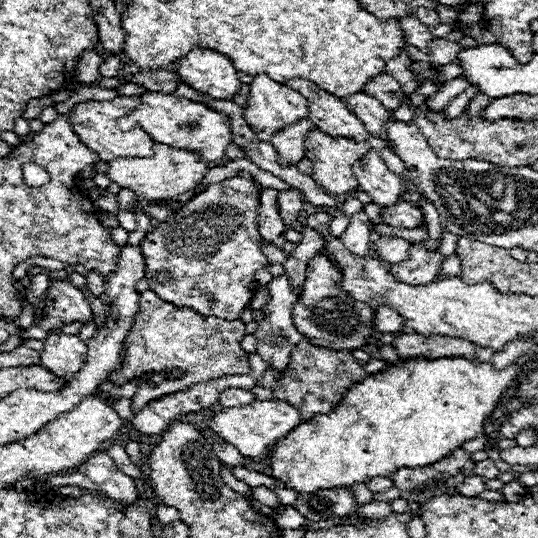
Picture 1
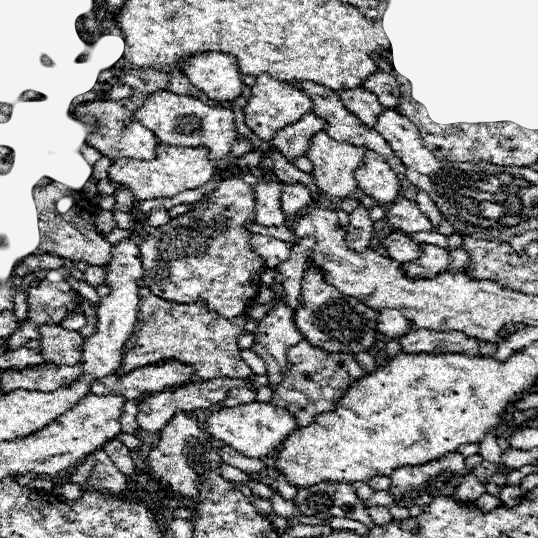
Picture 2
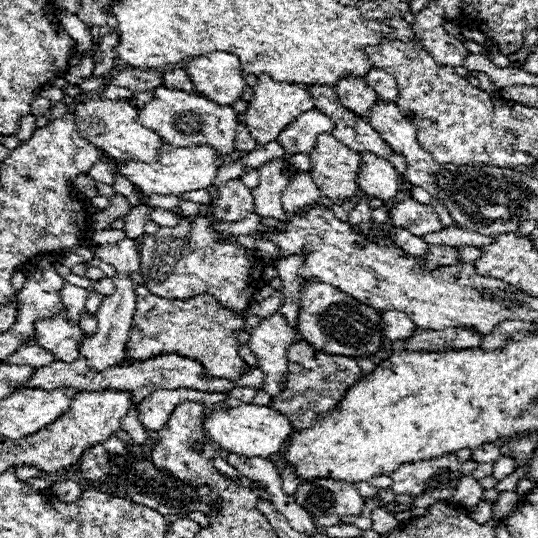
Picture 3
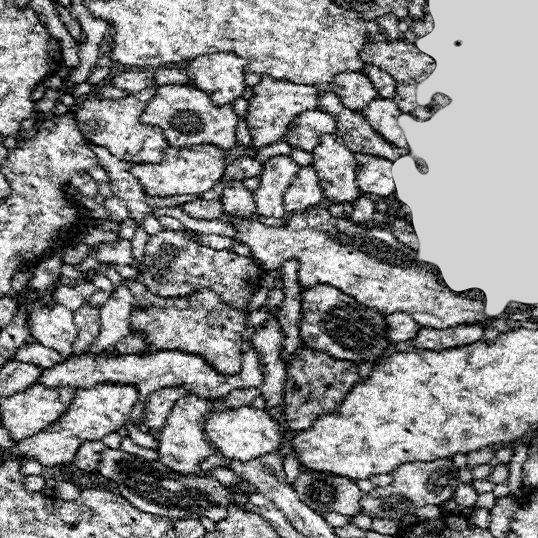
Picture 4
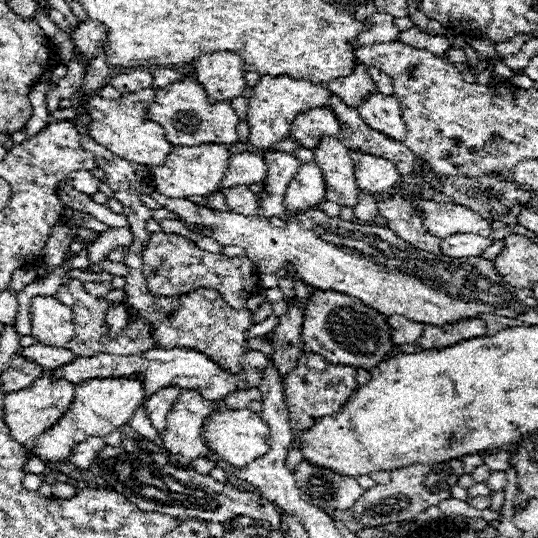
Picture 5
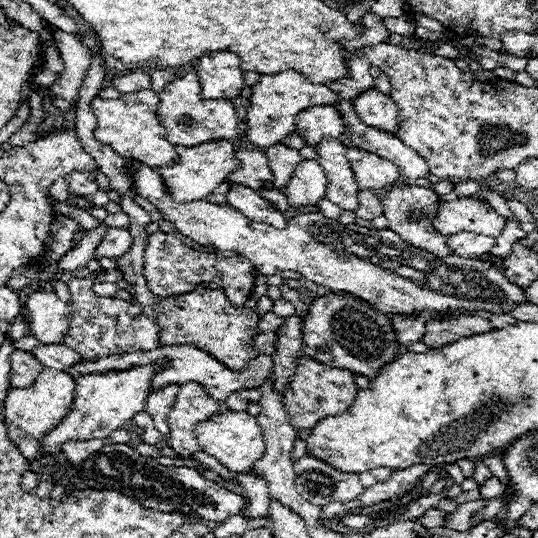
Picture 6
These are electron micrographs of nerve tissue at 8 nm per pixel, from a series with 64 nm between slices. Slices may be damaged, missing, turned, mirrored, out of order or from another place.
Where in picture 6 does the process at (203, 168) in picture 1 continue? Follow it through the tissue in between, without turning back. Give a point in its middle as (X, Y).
(199, 171)

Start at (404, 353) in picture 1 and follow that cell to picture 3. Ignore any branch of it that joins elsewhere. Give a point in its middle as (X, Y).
(425, 340)

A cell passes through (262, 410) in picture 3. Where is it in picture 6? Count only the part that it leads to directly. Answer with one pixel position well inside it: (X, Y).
(237, 441)

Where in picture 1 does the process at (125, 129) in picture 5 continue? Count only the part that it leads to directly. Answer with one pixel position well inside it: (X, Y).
(96, 122)

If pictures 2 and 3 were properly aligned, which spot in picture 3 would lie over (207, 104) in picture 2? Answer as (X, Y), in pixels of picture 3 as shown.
(207, 104)

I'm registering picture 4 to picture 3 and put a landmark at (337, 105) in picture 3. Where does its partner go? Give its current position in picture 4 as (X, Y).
(337, 105)

